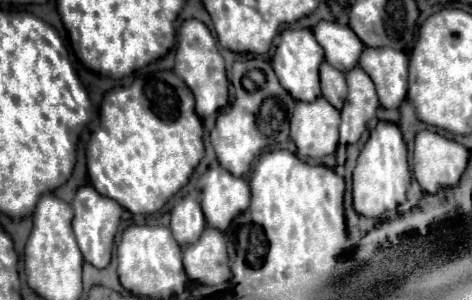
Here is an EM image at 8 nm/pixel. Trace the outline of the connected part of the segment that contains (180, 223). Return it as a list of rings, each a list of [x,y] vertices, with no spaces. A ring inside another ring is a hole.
[[[184,196],[174,208],[172,208],[172,220],[170,230],[180,246],[194,244],[200,234],[206,228],[206,220],[202,214],[202,208],[194,196]]]

